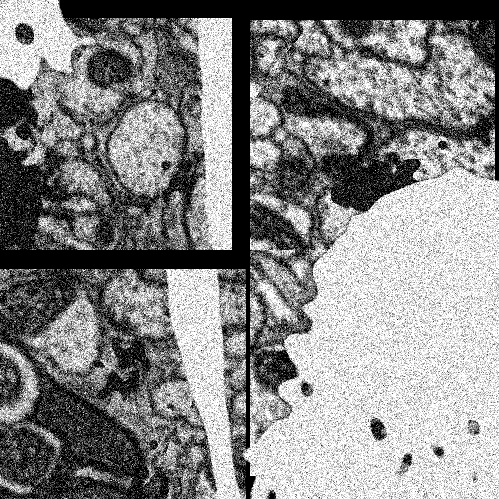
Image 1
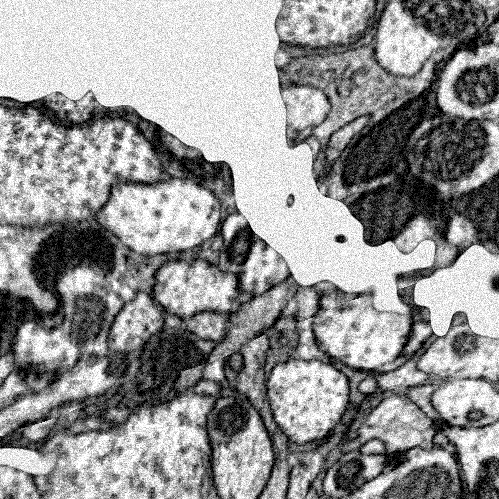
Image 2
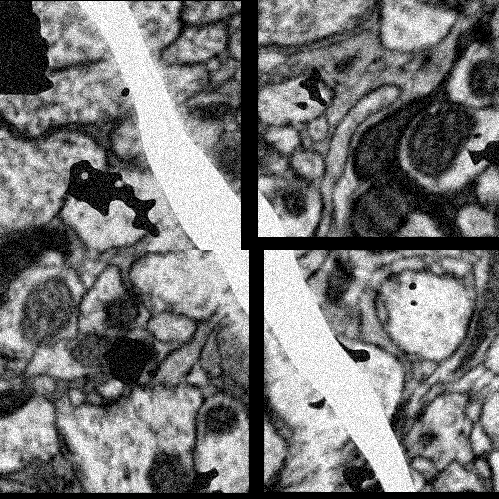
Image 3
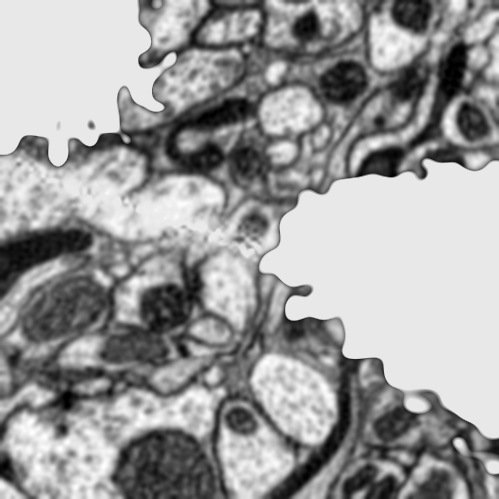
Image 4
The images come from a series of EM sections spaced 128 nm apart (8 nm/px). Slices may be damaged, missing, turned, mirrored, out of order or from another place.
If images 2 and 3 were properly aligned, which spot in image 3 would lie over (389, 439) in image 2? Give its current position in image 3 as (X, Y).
(429, 452)

